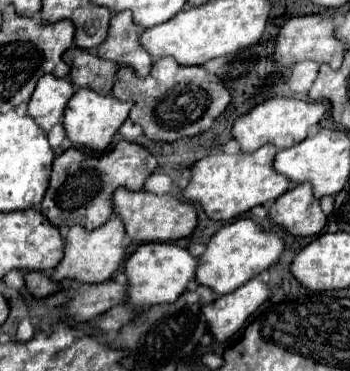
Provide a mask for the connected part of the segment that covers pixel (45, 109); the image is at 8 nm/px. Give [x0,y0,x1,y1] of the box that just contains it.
[27,75,75,133]

